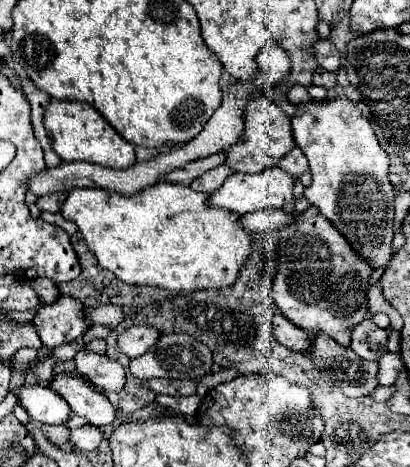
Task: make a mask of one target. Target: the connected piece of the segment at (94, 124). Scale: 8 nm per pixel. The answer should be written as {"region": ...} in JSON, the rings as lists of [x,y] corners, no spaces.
{"region":[[[50,99],[44,113],[44,127],[50,135],[52,149],[60,155],[62,161],[86,161],[110,169],[124,169],[136,163],[134,145],[126,139],[120,139],[116,129],[112,129],[112,125],[88,103]]]}

